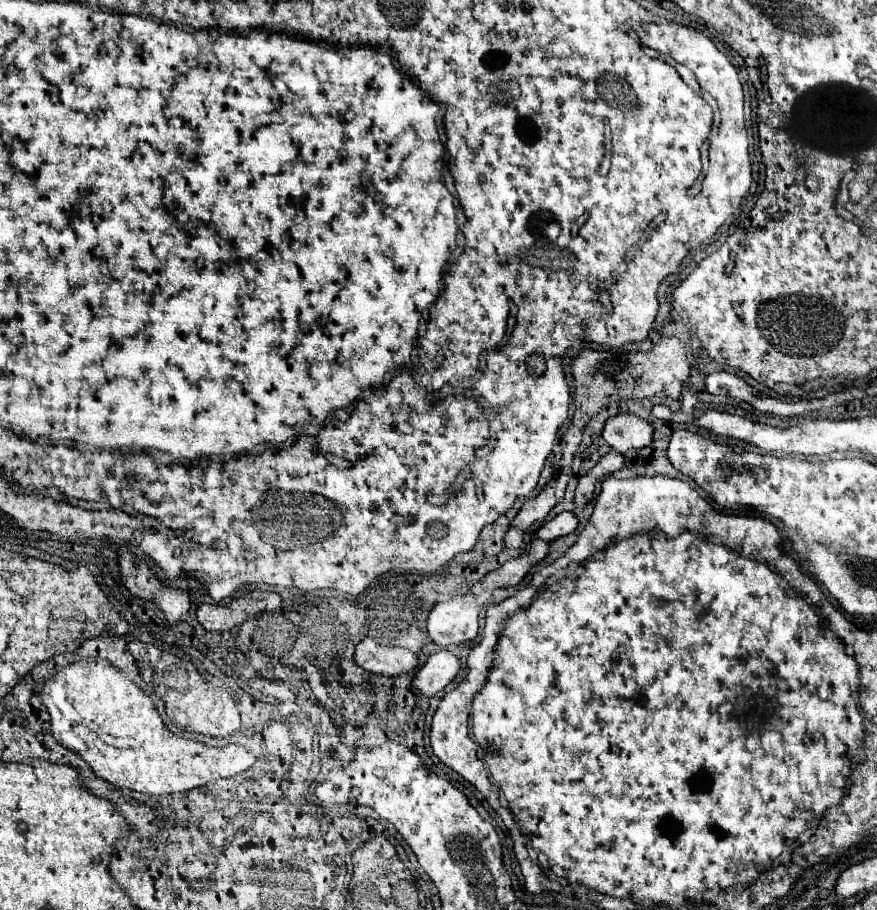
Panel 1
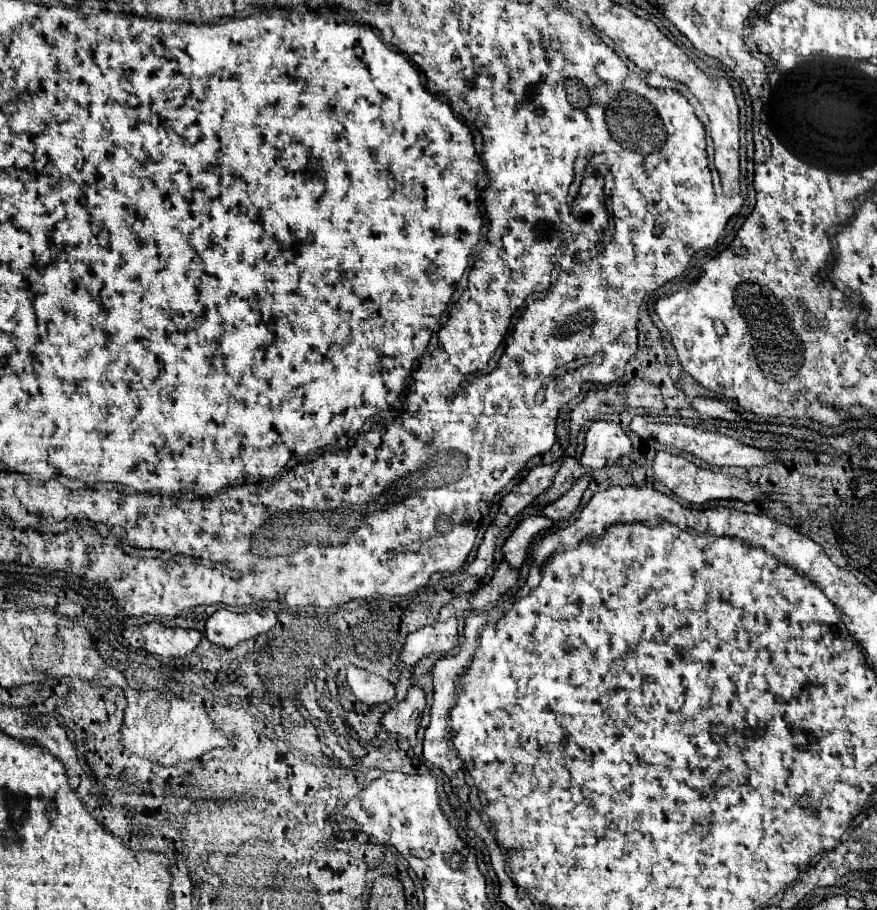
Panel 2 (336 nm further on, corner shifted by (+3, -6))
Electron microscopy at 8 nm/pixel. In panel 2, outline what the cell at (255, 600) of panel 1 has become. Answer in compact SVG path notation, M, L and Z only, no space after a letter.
M217 609L207 619L205 635L211 643L231 649L239 641L253 639L261 633L267 633L275 623L277 617L271 609L257 609L249 613L233 613L227 609Z

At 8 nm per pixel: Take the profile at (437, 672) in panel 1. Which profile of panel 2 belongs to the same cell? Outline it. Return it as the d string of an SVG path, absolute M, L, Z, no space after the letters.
M411 687L407 697L399 705L389 709L389 713L383 715L381 725L391 735L413 739L417 729L419 729L419 719L421 719L423 709L425 709L425 693L423 693L423 689Z

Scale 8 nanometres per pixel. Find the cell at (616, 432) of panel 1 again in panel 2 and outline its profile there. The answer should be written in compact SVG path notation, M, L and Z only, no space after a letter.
M595 421L587 429L581 465L589 469L601 469L605 465L617 463L629 451L631 451L631 441L617 423Z

